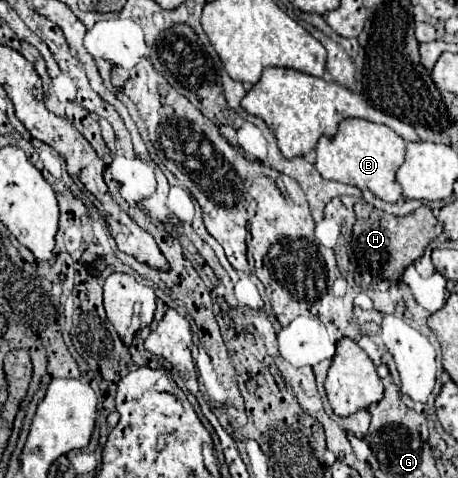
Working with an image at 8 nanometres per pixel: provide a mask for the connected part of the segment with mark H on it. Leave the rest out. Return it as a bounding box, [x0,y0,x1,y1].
[352,201,442,281]

